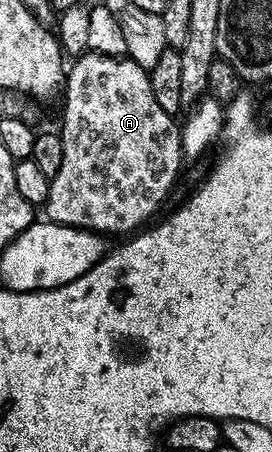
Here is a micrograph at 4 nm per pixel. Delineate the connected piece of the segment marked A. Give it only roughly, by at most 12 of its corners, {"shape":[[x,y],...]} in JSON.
{"shape":[[133,59],[62,87],[47,218],[124,235],[176,183],[182,131]]}

